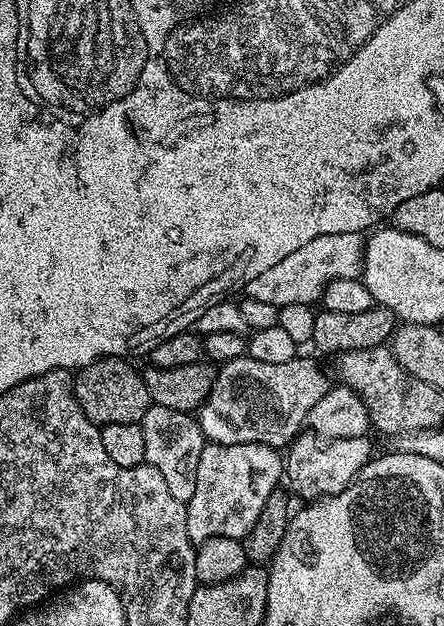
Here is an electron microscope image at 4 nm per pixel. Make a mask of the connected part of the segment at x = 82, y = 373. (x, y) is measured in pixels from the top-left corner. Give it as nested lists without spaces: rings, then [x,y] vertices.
[[[99,357],[97,361],[90,362],[79,370],[74,377],[76,398],[82,411],[96,426],[109,425],[110,423],[139,423],[152,405],[150,391],[146,391],[146,383],[141,370],[131,365],[131,360],[122,357]]]

